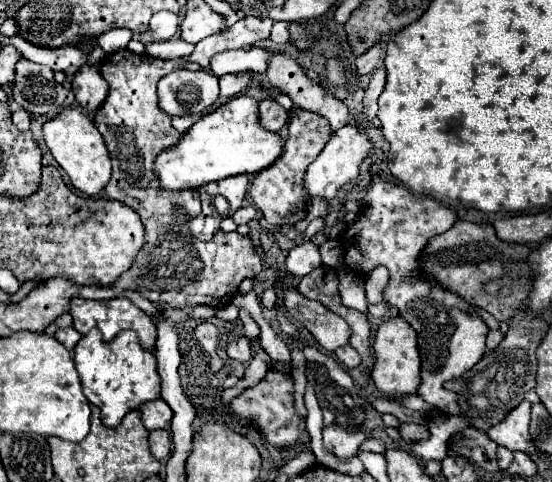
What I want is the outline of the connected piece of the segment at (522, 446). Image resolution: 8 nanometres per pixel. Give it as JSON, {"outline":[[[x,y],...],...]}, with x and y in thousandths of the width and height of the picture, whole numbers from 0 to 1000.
{"outline":[[[944,832],[929,853],[922,853],[922,861],[908,878],[900,878],[900,886],[889,886],[882,902],[897,919],[915,923],[926,936],[962,940],[969,936],[969,927],[962,927],[958,907],[958,865],[962,865],[962,836]]]}

